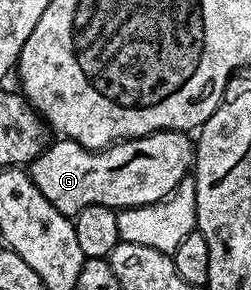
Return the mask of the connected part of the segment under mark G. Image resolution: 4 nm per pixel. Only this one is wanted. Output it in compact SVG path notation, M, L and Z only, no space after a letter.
M159 130L141 138L127 138L104 150L87 150L74 140L60 138L28 163L26 169L38 192L58 212L75 216L82 208L91 206L127 208L160 202L189 177L193 166L193 139L182 130Z

